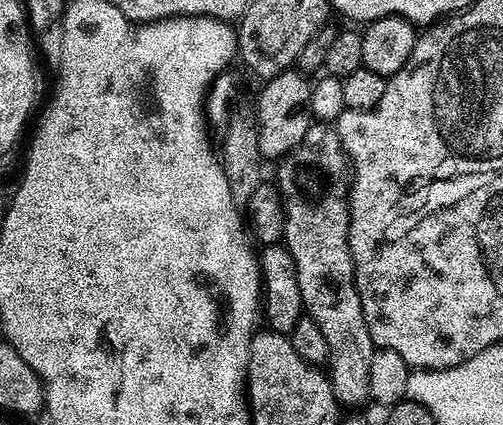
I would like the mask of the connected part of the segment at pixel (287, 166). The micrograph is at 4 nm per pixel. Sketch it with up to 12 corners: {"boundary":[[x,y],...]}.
{"boundary":[[314,124],[279,159],[283,245],[337,403],[369,401],[350,163]]}

